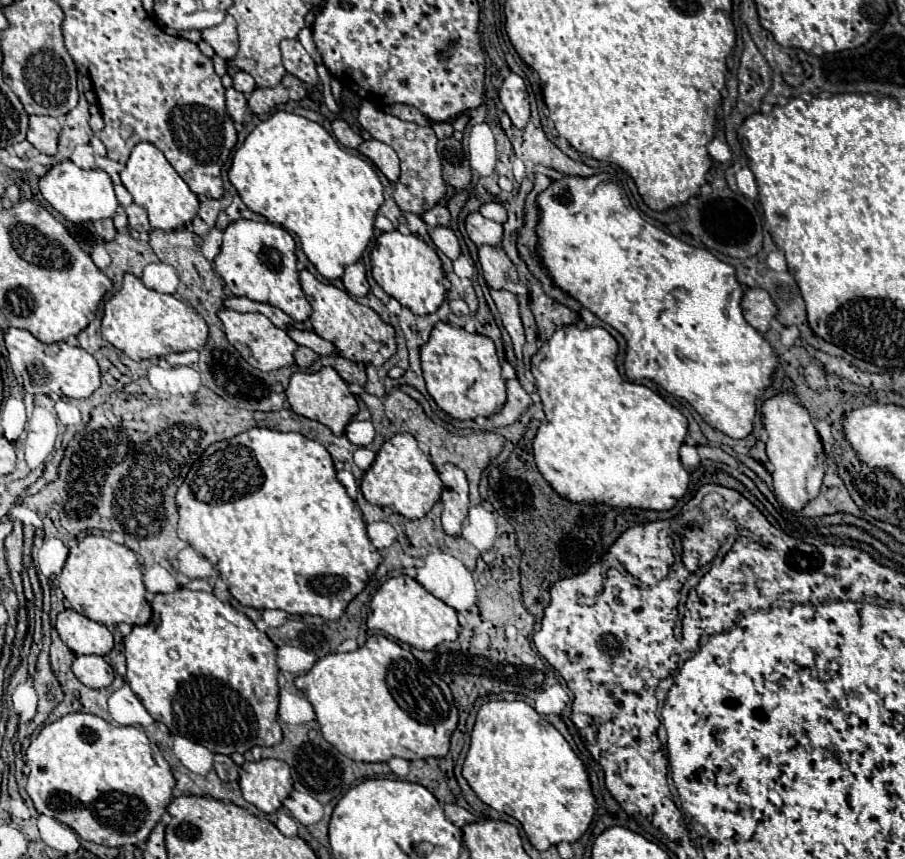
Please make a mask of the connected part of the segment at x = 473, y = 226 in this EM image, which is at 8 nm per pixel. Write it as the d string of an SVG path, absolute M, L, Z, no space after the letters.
M473 212L465 220L465 228L469 238L477 246L499 246L503 240L503 226L483 218L479 212Z

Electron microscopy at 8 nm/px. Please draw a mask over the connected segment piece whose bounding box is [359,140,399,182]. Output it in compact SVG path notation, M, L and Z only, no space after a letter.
M365 140L359 146L359 152L367 156L391 182L397 182L399 178L399 158L395 150L379 140Z

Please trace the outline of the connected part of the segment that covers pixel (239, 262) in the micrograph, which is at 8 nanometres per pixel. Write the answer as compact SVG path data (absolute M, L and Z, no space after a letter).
M255 220L231 222L223 230L223 244L213 260L213 266L233 296L245 296L249 300L281 308L295 322L309 320L311 304L307 302L299 284L295 240L285 228Z

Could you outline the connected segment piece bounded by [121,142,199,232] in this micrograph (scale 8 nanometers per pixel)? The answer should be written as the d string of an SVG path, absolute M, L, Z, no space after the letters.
M139 142L133 148L125 164L125 170L121 172L121 180L125 188L129 190L129 194L133 196L133 202L139 204L147 212L151 226L157 230L169 232L175 228L183 228L195 218L199 210L197 196L189 190L189 186L173 170L173 166L167 162L163 152L159 152L159 148L155 148L151 142Z

